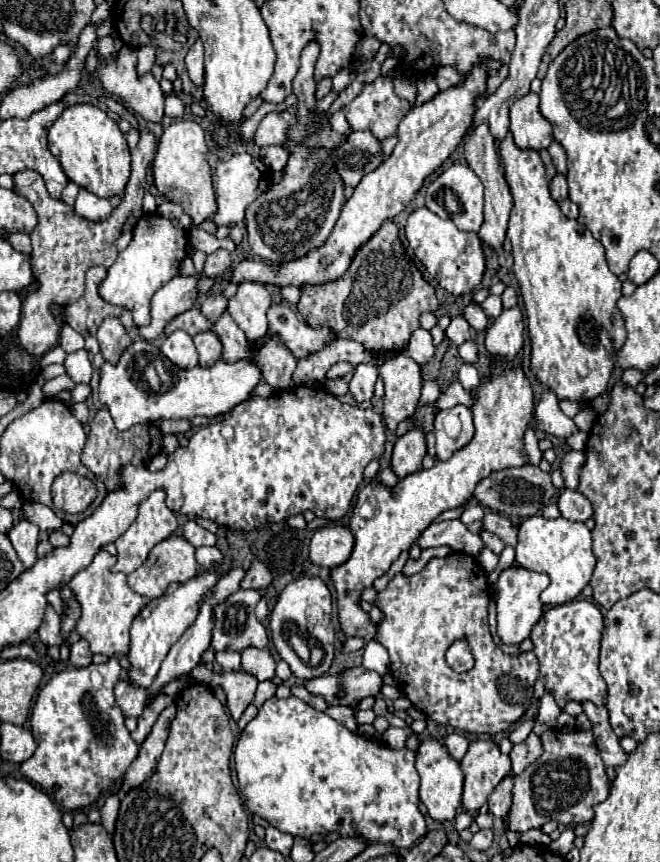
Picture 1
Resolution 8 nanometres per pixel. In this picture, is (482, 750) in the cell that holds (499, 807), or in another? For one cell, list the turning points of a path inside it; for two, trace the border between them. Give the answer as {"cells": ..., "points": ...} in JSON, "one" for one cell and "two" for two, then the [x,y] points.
{"cells":"two","points":[[486,805],[488,797],[494,792],[500,781],[511,774]]}

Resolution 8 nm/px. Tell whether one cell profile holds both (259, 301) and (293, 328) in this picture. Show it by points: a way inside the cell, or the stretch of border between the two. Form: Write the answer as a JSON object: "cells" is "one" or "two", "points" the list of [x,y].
{"cells":"two","points":[[255,342],[257,340],[260,340],[262,337],[266,336],[268,330],[267,312],[268,309],[271,307],[271,304],[273,304],[275,301]]}

